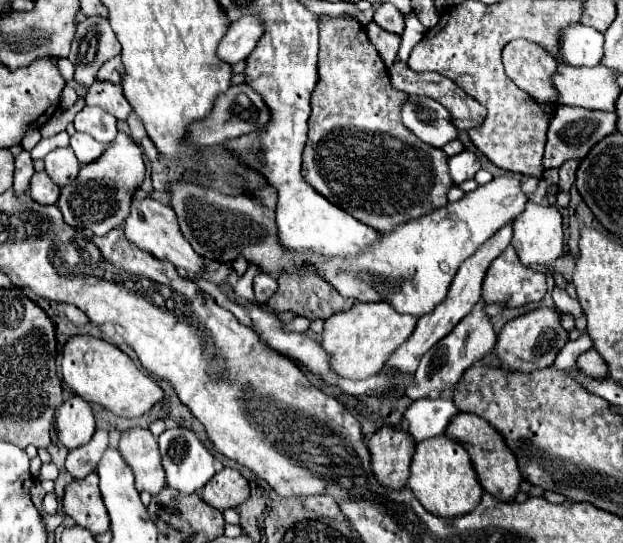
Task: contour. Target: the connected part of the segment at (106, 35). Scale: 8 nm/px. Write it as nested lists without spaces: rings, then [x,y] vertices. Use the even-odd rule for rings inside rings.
[[[86,17],[78,23],[76,37],[72,41],[72,51],[68,59],[74,65],[74,79],[90,87],[96,81],[100,65],[108,59],[120,55],[120,43],[104,17]]]

